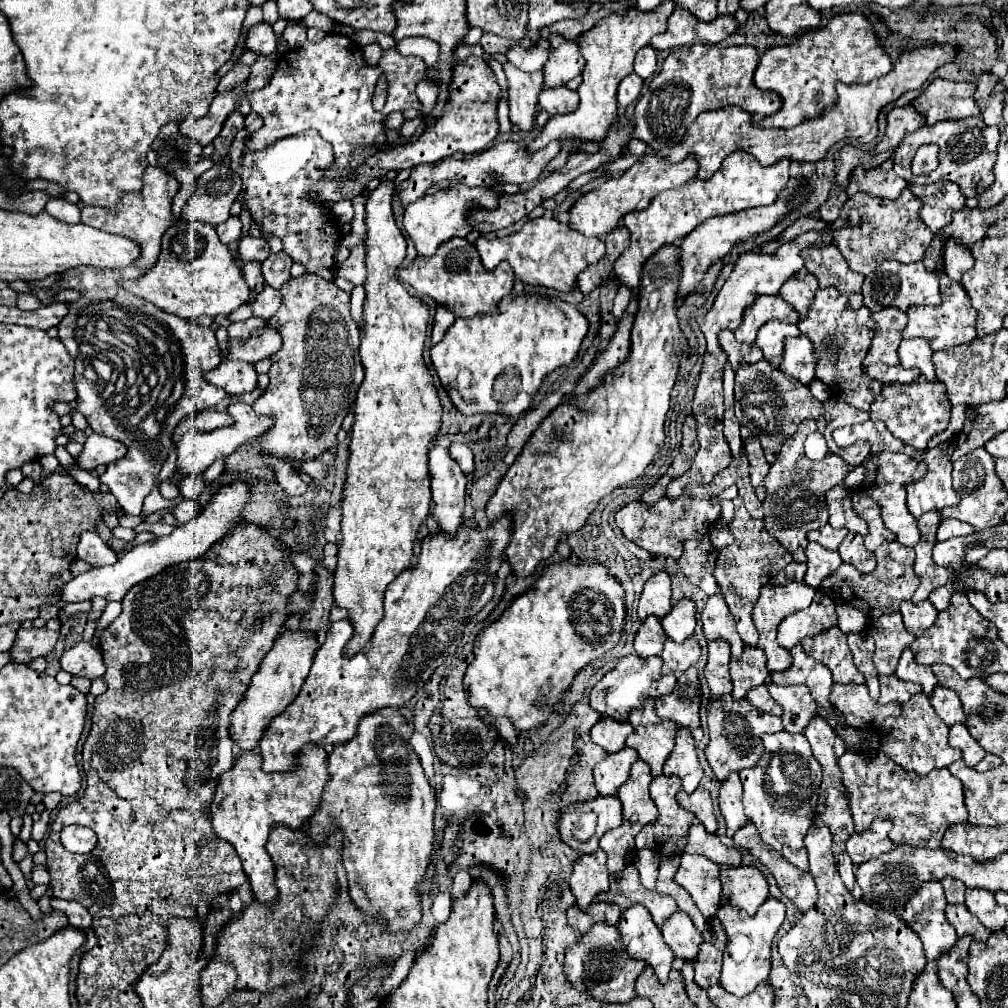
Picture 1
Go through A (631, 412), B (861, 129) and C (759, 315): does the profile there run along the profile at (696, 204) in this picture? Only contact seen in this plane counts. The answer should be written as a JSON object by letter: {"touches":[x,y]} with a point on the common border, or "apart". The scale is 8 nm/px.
{"A":{"touches":[648,258]},"B":{"touches":[749,154]},"C":"apart"}

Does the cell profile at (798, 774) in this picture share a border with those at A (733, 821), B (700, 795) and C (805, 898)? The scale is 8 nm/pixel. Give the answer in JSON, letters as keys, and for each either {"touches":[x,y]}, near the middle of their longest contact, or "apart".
{"A":{"touches":[742,796]},"B":"apart","C":{"touches":[774,848]}}

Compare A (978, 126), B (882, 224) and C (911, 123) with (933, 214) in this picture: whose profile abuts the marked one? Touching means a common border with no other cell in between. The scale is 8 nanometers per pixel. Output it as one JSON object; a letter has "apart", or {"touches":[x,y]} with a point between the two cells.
{"A":{"touches":[938,182]},"B":{"touches":[919,210]},"C":"apart"}

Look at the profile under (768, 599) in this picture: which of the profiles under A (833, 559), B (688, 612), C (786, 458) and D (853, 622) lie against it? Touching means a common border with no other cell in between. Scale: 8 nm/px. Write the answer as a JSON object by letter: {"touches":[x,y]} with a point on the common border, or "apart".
{"A":{"touches":[805,581]},"B":"apart","C":{"touches":[798,561]},"D":"apart"}

